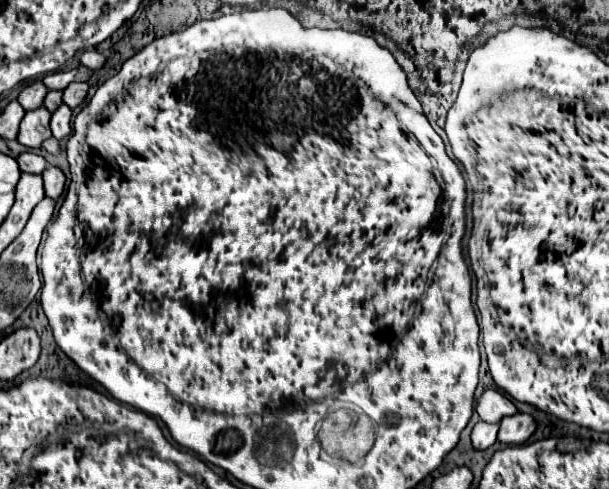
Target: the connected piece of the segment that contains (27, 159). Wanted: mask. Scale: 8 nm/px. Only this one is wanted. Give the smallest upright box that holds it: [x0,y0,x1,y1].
[17,152,47,174]

